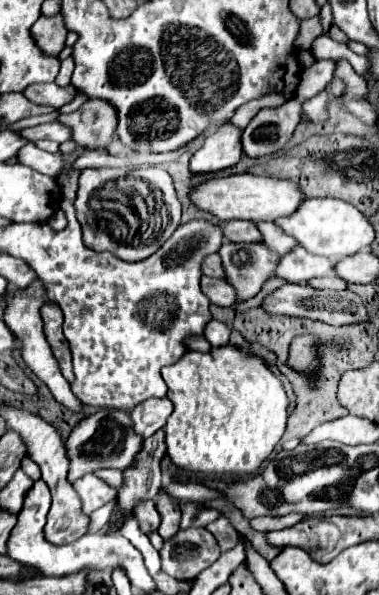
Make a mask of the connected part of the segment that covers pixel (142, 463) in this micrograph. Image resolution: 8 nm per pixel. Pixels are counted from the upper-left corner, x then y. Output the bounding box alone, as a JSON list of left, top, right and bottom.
[118,429,166,519]

